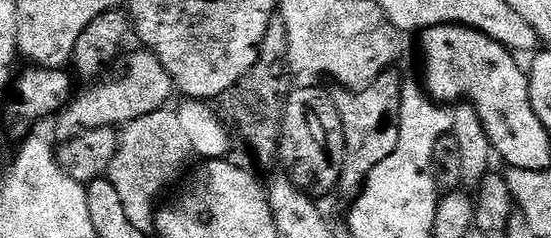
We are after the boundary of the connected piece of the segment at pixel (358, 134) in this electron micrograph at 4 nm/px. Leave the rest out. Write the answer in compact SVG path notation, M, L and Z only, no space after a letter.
M387 72L363 90L338 88L335 89L336 92L333 91L334 107L338 109L342 125L343 145L342 171L336 190L347 200L357 198L372 168L376 168L380 160L388 160L388 156L392 156L392 152L398 147L402 123L403 85L403 79L398 79L394 72Z

